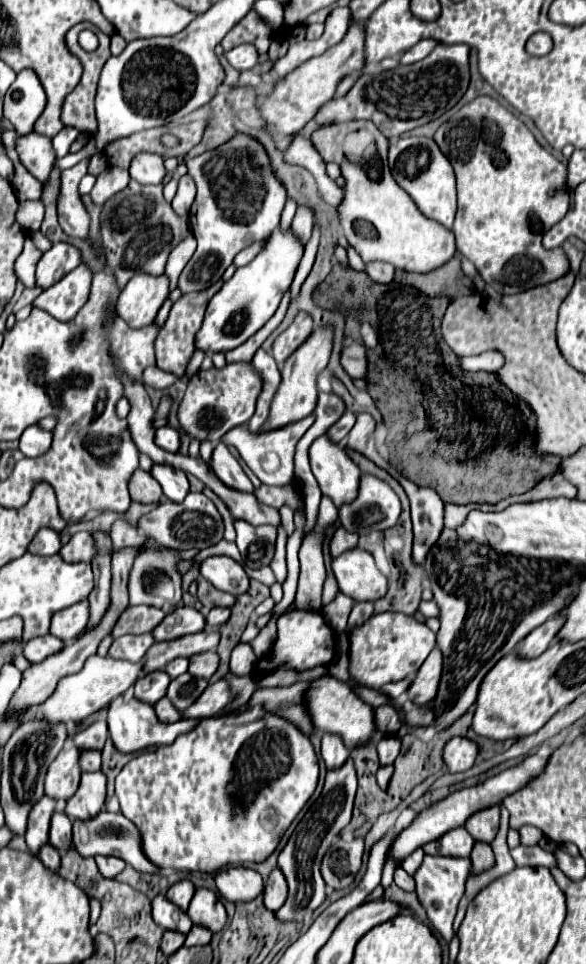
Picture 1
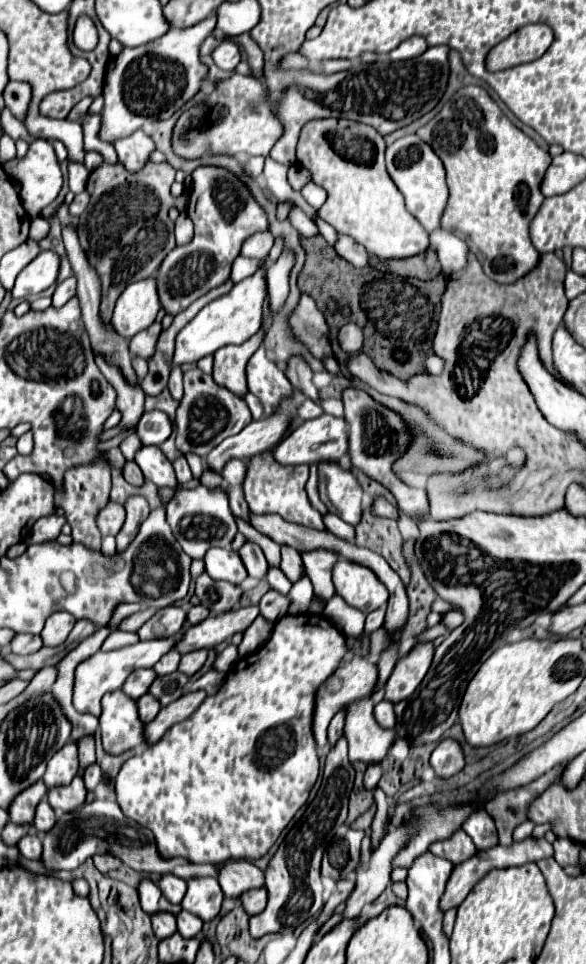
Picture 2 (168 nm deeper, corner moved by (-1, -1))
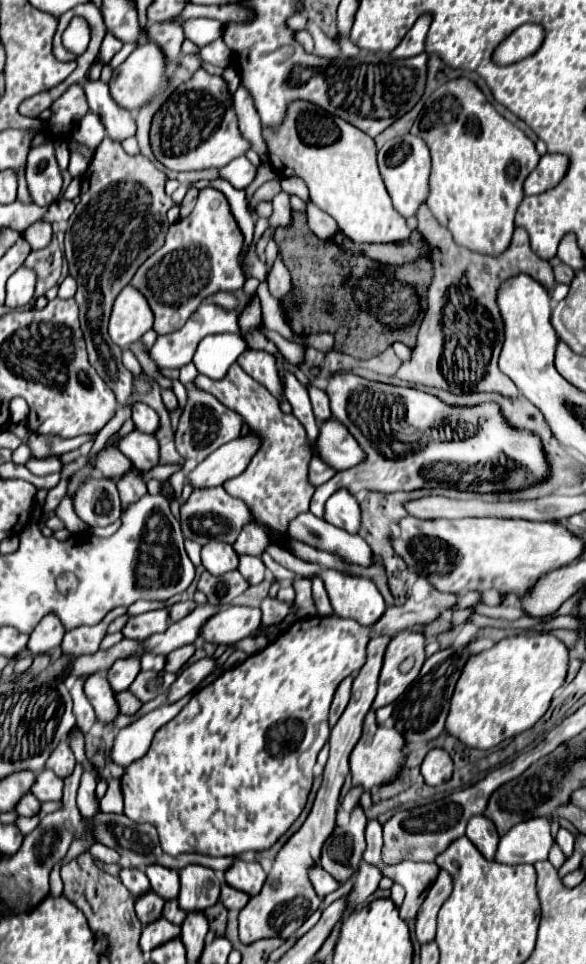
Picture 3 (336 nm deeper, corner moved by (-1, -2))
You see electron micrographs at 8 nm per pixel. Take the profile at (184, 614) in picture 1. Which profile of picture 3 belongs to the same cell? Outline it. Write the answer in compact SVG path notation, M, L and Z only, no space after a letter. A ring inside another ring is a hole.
M156 609L142 615L130 615L126 625L122 627L122 635L126 639L146 641L150 635L160 633L168 627L168 609Z

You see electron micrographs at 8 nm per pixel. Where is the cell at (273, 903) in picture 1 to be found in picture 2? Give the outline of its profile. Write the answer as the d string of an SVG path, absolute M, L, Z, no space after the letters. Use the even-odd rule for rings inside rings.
M266 888L248 890L248 892L244 892L240 898L242 898L244 910L246 910L250 916L260 914L260 912L266 908L266 904L268 904L268 892L266 892Z

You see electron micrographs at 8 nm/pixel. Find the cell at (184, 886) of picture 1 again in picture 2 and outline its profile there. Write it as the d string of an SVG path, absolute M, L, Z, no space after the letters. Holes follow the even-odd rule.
M166 874L160 880L160 890L162 890L162 894L166 896L168 902L180 904L184 894L186 894L186 880L182 880L178 876L172 876L172 874Z

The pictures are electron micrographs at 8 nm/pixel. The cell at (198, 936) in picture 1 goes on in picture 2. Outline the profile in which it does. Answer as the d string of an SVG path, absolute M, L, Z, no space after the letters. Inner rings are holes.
M182 910L178 916L176 916L176 920L178 920L178 932L184 936L184 938L194 938L194 936L198 936L200 932L202 932L202 920L200 918L196 918L194 914L188 914L186 910Z

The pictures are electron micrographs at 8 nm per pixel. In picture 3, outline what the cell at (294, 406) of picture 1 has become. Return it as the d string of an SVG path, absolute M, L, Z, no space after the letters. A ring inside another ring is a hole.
M256 435L238 437L222 445L188 473L188 483L194 489L222 485L226 479L232 479L244 471L248 457L256 453L256 447L260 447L260 443L256 443Z

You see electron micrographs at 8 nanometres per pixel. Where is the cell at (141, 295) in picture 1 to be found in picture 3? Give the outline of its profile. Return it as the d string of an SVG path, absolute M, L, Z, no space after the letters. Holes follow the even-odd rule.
M130 285L124 287L112 307L112 315L108 323L110 339L122 349L130 347L148 329L152 329L152 323L154 323L154 315L146 299L140 297L140 291L136 291Z

